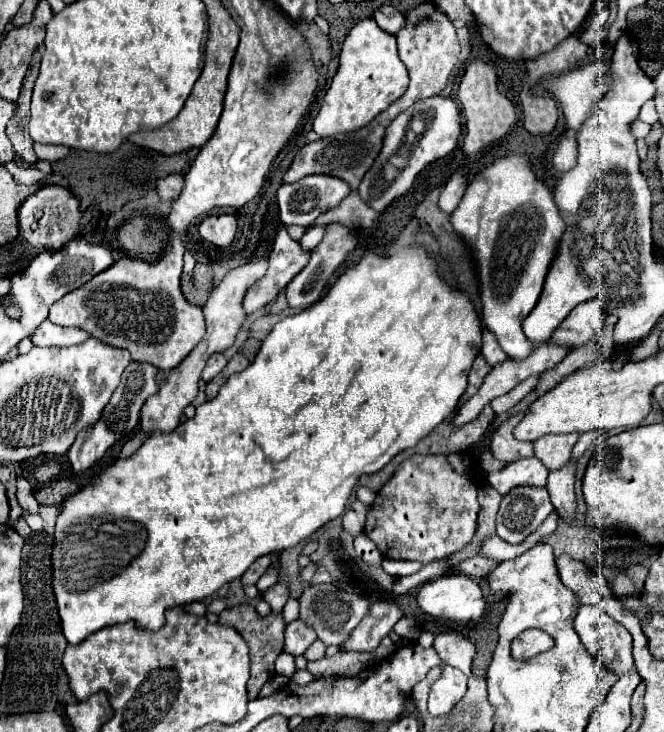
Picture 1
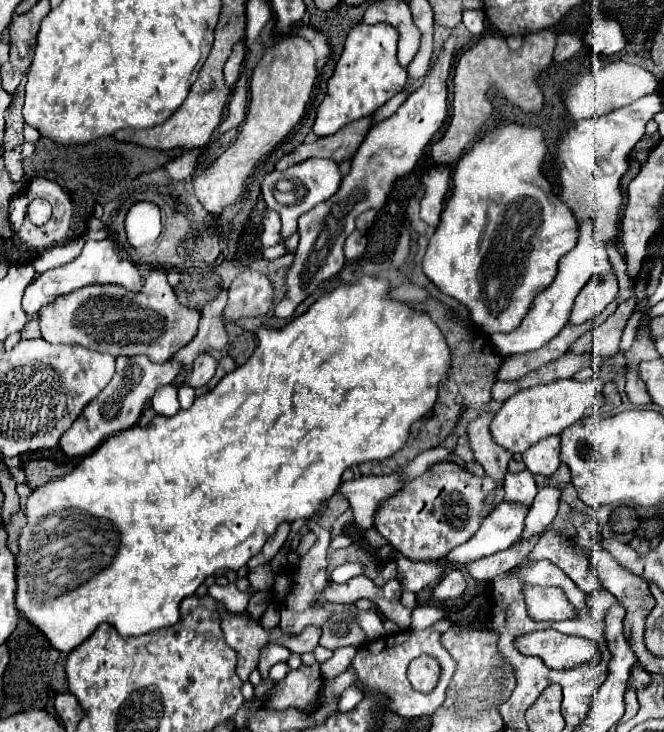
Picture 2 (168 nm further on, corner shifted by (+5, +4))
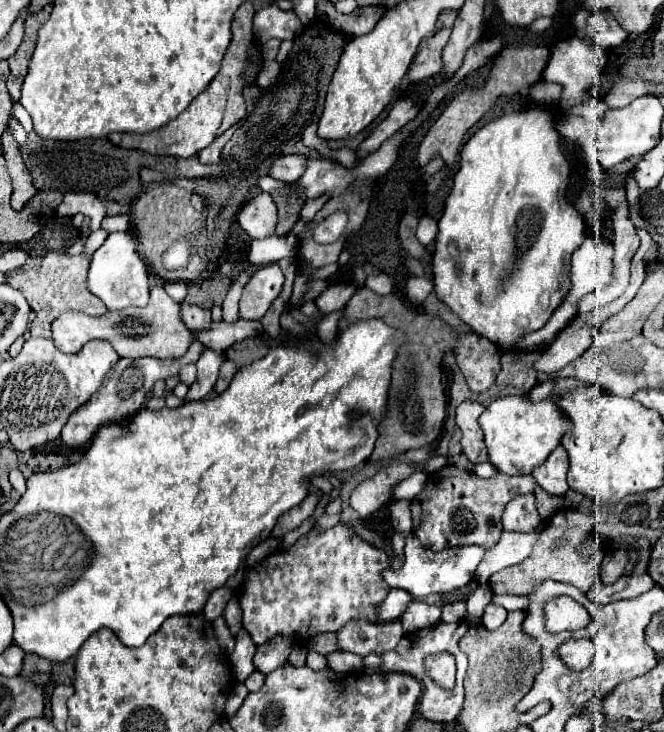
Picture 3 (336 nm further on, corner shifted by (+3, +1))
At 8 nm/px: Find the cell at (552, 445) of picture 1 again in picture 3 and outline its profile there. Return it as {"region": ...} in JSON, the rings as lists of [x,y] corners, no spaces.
{"region":[[[557,446],[547,458],[547,462],[533,470],[533,478],[547,494],[563,496],[569,490],[567,470],[569,470],[569,460],[567,460],[565,448]]]}

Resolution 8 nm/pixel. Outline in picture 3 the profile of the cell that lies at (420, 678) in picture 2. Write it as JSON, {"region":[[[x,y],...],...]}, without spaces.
{"region":[[[439,652],[427,658],[427,672],[431,678],[439,684],[445,686],[445,690],[455,686],[455,658],[447,652]]]}

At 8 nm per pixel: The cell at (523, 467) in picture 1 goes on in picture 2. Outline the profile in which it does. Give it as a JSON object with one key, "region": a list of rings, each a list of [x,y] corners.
{"region":[[[525,469],[519,473],[505,475],[505,501],[519,501],[531,505],[535,495],[537,495],[537,483],[531,471]]]}

